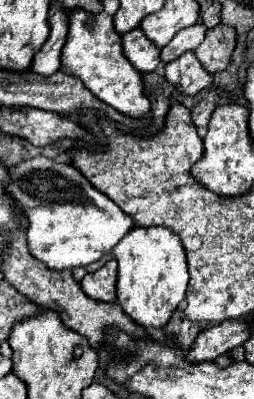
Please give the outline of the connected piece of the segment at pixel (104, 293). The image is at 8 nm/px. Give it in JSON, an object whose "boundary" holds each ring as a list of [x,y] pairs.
{"boundary":[[[110,260],[100,270],[86,274],[80,286],[92,300],[116,302],[116,260]]]}

